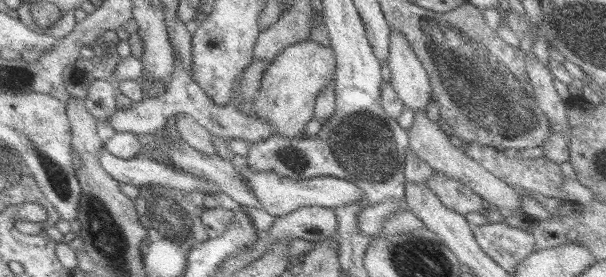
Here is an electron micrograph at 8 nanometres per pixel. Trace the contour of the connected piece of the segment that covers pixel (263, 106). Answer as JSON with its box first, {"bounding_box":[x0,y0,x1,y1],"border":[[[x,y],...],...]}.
{"bounding_box":[251,39,333,138],"border":[[[310,39],[288,45],[264,67],[256,97],[251,101],[252,115],[267,123],[273,135],[305,138],[304,127],[313,117],[318,92],[333,79],[332,50]]]}

